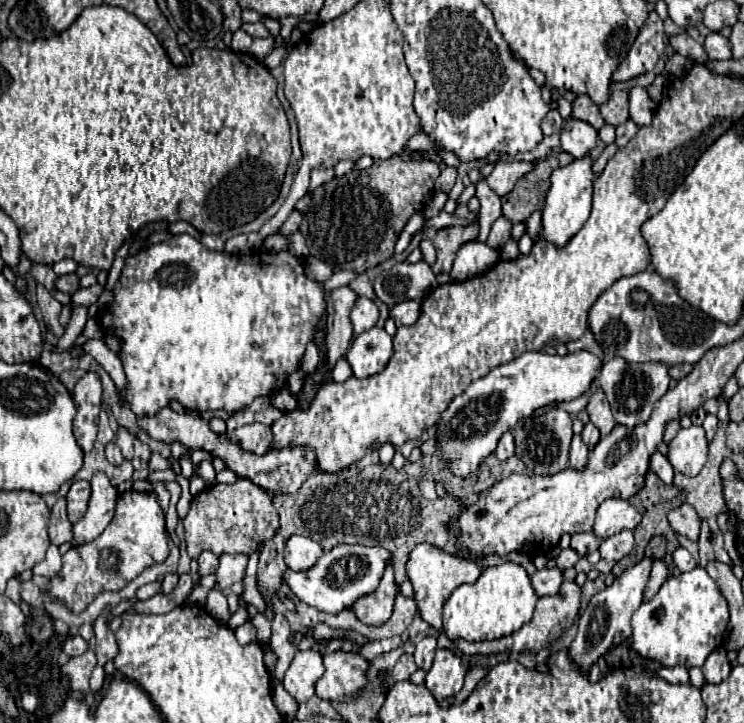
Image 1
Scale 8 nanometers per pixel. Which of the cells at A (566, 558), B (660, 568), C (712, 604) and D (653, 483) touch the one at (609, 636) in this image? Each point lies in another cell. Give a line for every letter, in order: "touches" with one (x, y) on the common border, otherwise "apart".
A: apart
B: touches (647, 579)
C: touches (631, 619)
D: touches (629, 567)

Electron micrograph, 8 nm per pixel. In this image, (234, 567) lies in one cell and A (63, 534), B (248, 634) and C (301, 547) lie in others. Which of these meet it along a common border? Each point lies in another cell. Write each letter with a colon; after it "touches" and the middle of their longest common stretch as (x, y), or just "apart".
A: apart
B: apart
C: apart

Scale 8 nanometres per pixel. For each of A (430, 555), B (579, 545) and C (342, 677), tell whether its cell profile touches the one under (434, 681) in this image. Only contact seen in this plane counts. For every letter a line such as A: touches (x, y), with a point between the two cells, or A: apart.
A: touches (446, 647)
B: apart
C: apart

